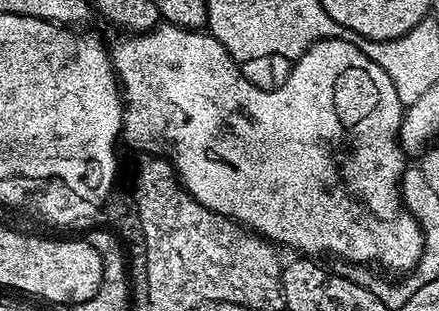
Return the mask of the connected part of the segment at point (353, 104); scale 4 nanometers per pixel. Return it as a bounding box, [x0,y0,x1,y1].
[112,23,423,275]

